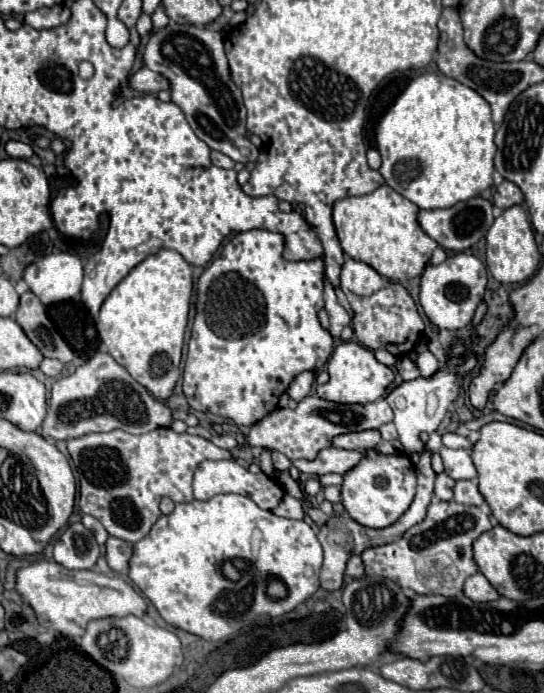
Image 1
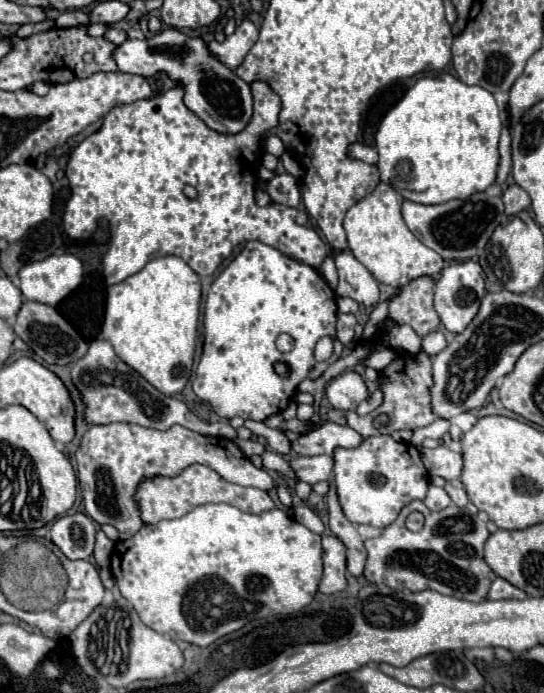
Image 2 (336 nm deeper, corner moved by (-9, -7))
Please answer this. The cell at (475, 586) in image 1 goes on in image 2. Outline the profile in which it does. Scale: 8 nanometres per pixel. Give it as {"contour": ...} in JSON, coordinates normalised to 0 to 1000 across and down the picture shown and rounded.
{"contour":[[[910,834],[906,843],[903,843],[903,851],[899,851],[899,860],[895,860],[895,863],[899,863],[899,866],[939,866],[939,863],[947,863],[947,866],[965,866],[969,857],[965,857],[961,851],[947,848],[943,843],[936,843],[932,837]]]}

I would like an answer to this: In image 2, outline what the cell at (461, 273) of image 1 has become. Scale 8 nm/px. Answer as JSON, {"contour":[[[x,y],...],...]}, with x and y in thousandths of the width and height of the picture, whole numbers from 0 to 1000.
{"contour":[[[858,375],[814,387],[800,410],[800,447],[811,459],[811,468],[833,482],[851,479],[862,470],[862,465],[873,459],[888,427],[892,427],[892,404],[884,398],[884,384],[877,378]]]}

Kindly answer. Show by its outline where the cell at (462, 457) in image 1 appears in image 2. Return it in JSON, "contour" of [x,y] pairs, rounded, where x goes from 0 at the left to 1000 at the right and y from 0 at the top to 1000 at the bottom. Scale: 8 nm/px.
{"contour":[[[803,644],[796,649],[774,646],[774,661],[792,687],[833,693],[833,690],[847,690],[851,684],[851,658],[818,644]]]}

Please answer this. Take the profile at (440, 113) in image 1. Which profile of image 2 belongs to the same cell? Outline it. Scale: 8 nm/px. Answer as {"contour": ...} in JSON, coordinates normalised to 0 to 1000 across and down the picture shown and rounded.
{"contour":[[[822,104],[774,110],[693,185],[689,208],[697,219],[693,242],[700,248],[700,263],[719,266],[719,271],[726,271],[744,289],[770,294],[814,294],[836,286],[855,289],[873,277],[888,277],[914,257],[914,205],[921,182],[921,162],[903,133],[884,124],[858,124]]]}

